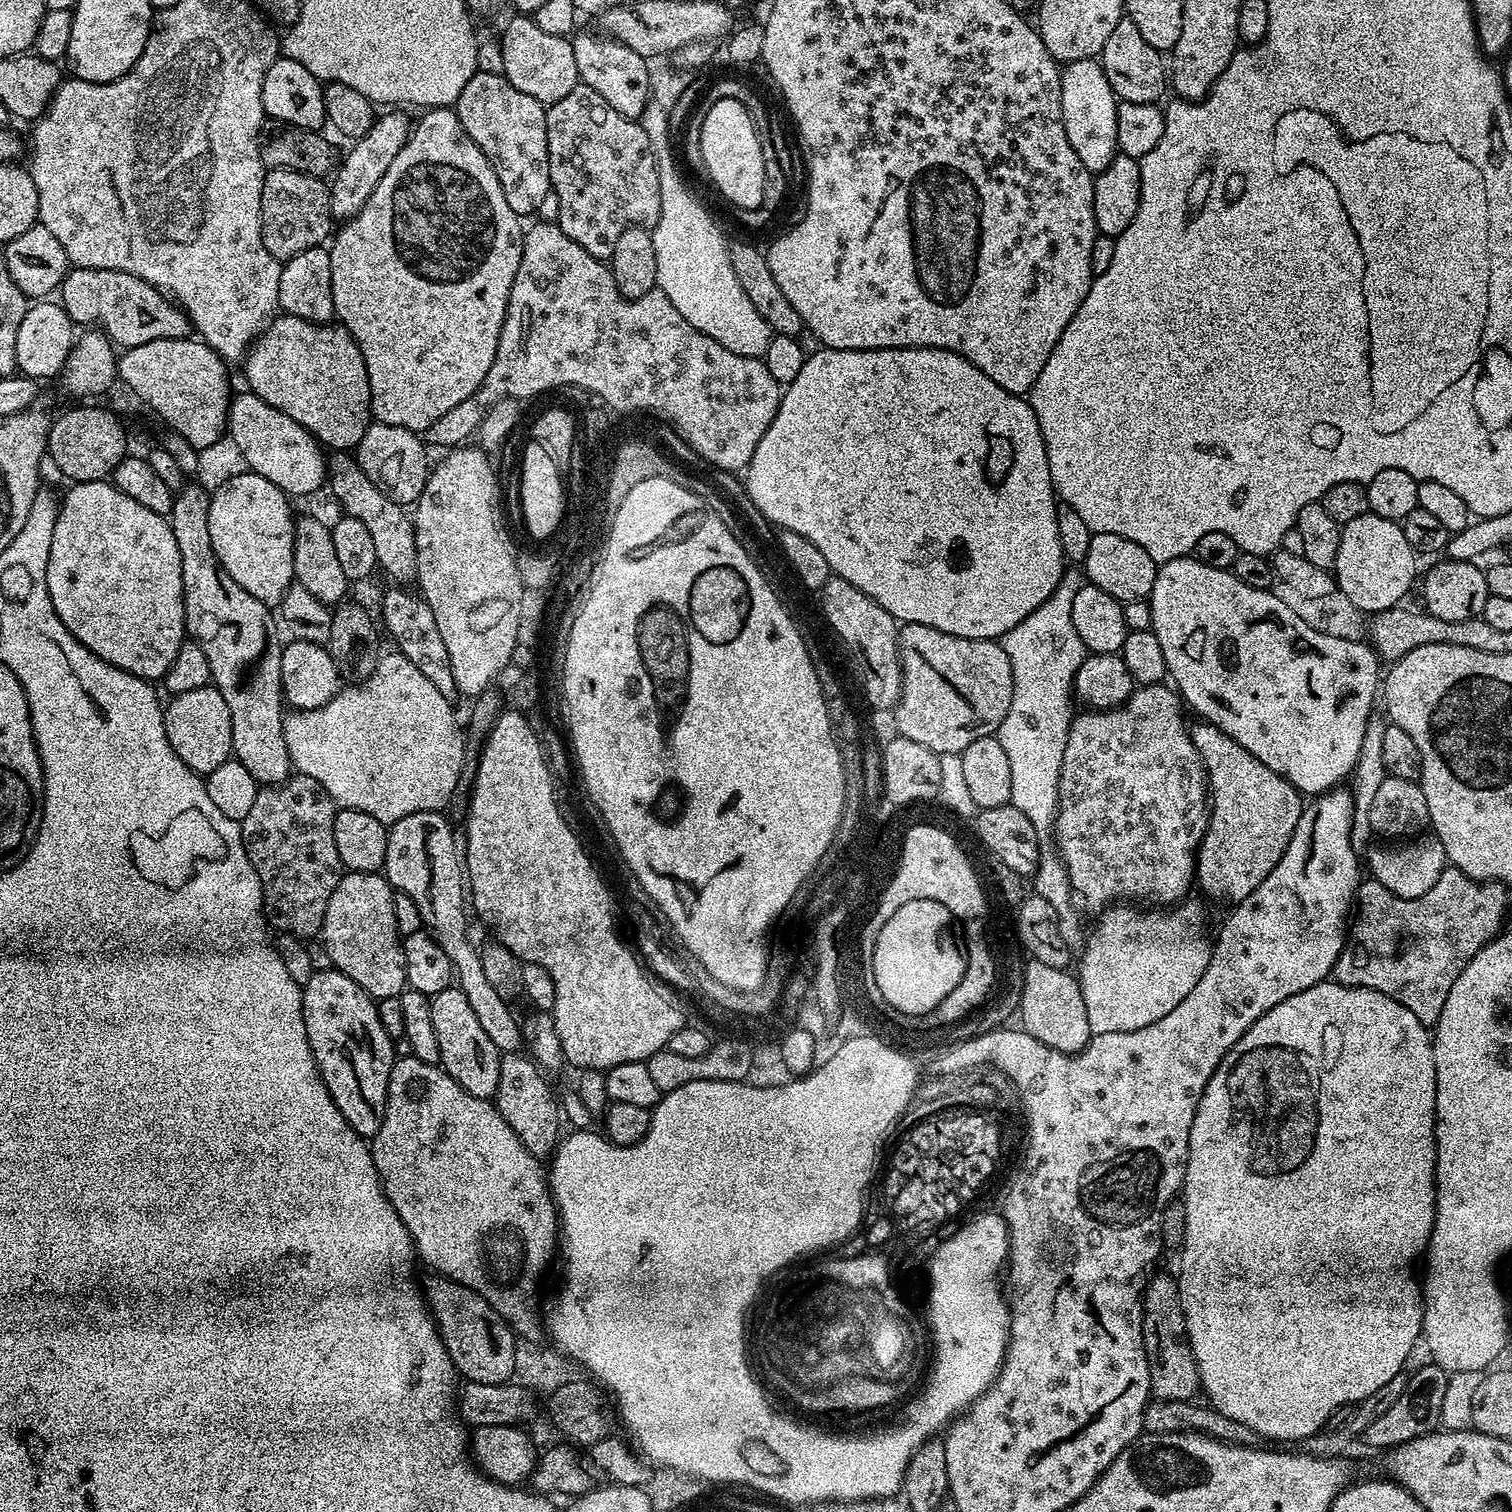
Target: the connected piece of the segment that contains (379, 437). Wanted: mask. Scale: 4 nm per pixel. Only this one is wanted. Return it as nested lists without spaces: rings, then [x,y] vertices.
[[[372,422],[369,423],[366,434],[362,434],[362,442],[356,445],[354,455],[366,478],[370,478],[370,482],[374,482],[374,486],[378,486],[386,498],[401,506],[412,506],[428,481],[430,463],[428,464],[424,448],[426,449],[425,441],[417,433],[402,426]]]

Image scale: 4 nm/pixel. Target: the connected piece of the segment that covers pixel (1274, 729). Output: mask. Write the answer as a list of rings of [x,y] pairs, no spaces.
[[[1195,555],[1179,556],[1170,562],[1159,565],[1154,578],[1154,586],[1150,597],[1152,606],[1151,631],[1158,638],[1158,646],[1162,648],[1165,658],[1165,670],[1174,685],[1181,701],[1197,712],[1201,721],[1218,726],[1222,734],[1234,738],[1242,750],[1250,750],[1262,766],[1270,766],[1274,774],[1286,778],[1305,797],[1315,798],[1322,792],[1331,792],[1333,788],[1343,785],[1351,777],[1353,768],[1359,760],[1359,751],[1362,747],[1363,734],[1366,733],[1366,724],[1374,714],[1372,703],[1377,703],[1378,689],[1382,684],[1382,661],[1376,655],[1375,647],[1371,643],[1363,644],[1360,640],[1347,640],[1347,635],[1319,633],[1318,630],[1306,626],[1293,608],[1286,606],[1281,599],[1274,598],[1267,588],[1246,586],[1226,568],[1206,566],[1206,562],[1197,560]]]

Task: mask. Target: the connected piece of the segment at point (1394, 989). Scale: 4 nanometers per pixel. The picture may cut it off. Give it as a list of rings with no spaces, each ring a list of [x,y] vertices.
[[[1451,866],[1445,867],[1444,872],[1438,878],[1438,882],[1434,882],[1434,886],[1430,886],[1430,890],[1426,890],[1426,894],[1409,900],[1398,898],[1390,890],[1386,890],[1386,886],[1382,886],[1377,880],[1365,879],[1356,890],[1354,919],[1351,921],[1350,931],[1346,936],[1344,952],[1332,968],[1331,979],[1342,986],[1369,988],[1375,992],[1386,994],[1390,998],[1394,998],[1394,1002],[1406,1006],[1410,1010],[1410,1014],[1414,1014],[1414,1018],[1418,1018],[1418,1022],[1422,1022],[1426,1026],[1435,1025],[1436,1019],[1442,1014],[1442,1006],[1446,1006],[1446,998],[1450,994],[1450,986],[1454,986],[1454,978],[1458,978],[1458,974],[1462,974],[1462,970],[1468,965],[1470,958],[1474,958],[1474,954],[1478,954],[1478,950],[1485,948],[1494,937],[1500,935],[1502,925],[1505,923],[1505,921],[1503,922],[1504,903],[1508,900],[1508,896],[1504,891],[1506,891],[1506,888],[1503,883],[1472,880],[1466,874],[1462,874],[1462,870]]]

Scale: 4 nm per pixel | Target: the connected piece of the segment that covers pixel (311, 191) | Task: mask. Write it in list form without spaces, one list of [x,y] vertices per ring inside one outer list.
[[[268,168],[260,195],[260,225],[266,250],[278,261],[294,258],[302,250],[321,247],[334,230],[329,204],[330,188],[321,177],[289,168]]]

